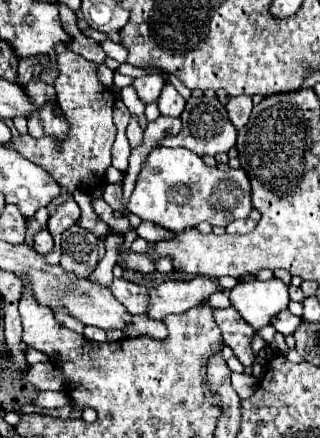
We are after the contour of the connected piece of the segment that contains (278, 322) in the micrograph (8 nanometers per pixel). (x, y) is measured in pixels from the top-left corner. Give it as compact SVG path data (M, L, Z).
M285 310L285 312L279 312L277 316L273 316L273 324L271 326L277 332L281 332L283 336L289 336L289 334L295 332L295 328L299 326L299 322L301 322L301 318L297 318L289 310Z

